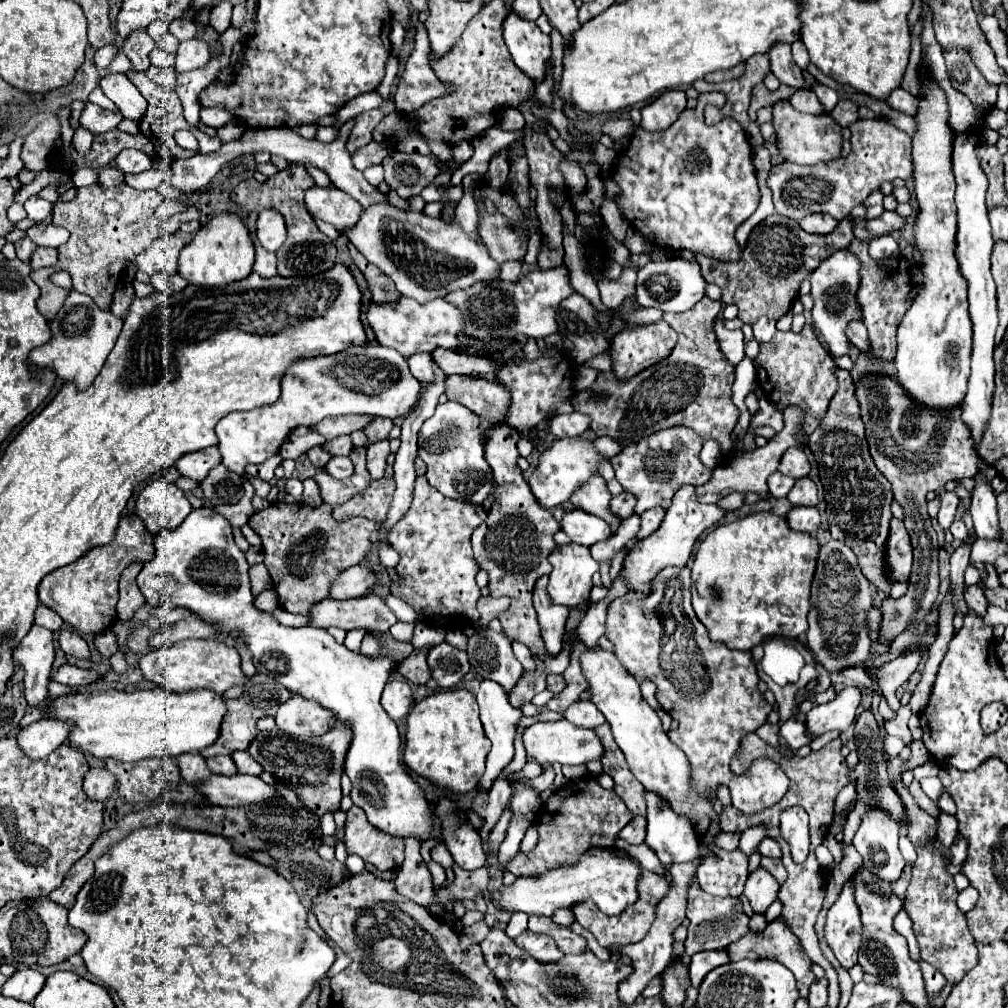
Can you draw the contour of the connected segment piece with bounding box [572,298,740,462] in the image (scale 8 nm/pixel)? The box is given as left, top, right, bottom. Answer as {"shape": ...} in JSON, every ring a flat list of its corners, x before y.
{"shape":[[702,298,692,310,682,314,666,314,670,328,678,332,678,344,672,354,642,370,638,376,618,380,612,372,600,372,592,390,606,394,604,402,592,402,592,390,576,392,572,398,574,410,592,418,592,430,596,436,610,436,618,440,622,448,640,442,642,438,666,430,672,426,692,428,702,440,716,440,722,450,722,460,732,460,732,430,738,422,738,408,732,404,734,366,726,360,714,334,714,320,720,314,720,302]]}

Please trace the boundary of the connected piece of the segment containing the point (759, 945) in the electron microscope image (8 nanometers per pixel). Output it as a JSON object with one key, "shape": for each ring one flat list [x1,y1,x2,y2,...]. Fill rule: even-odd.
{"shape":[[780,918,774,920,774,922,770,922,760,934,746,934,746,936,740,938,738,942,732,942,726,950,728,950,732,962,744,960,744,958,750,958,750,960,768,958,768,960,776,960,776,962,784,964,784,966,794,974,800,996,802,996,802,998,808,996,808,988,810,988,810,984,814,982,814,974,812,974,812,970,810,970,812,962,810,962,810,958,806,958,806,954,802,952,800,944,798,944,798,938,788,930,788,926,786,926]]}

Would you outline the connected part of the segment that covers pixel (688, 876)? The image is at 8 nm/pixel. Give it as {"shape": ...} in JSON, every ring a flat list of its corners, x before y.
{"shape":[[702,856,698,858,698,862,674,864,674,866,670,868,672,886,670,886,670,890,666,892,666,896,658,902,658,906,656,906,656,918,654,918,654,922,652,922,648,934,646,934,640,942,636,942,636,944,628,944,628,946,612,946,609,948,612,955,613,951,614,955,622,952,622,954,626,954,626,956,632,958,632,968,634,968,634,972,632,972,632,976,630,976,628,980,620,982,620,988,618,988,618,996,620,996,620,1000,622,1000,626,1006,630,1006,630,1004,640,996,640,990,644,990,644,986,646,986,656,974,660,974,662,970,666,970,666,966,670,964,672,942,674,942,672,934,674,934,674,930,682,924,682,920,686,918,686,898,688,898,688,888,690,888,690,882,696,880,696,868,700,866,700,862,702,862]]}

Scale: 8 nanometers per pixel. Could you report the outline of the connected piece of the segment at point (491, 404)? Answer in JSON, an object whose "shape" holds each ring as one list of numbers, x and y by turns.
{"shape":[[448,376,446,396,460,402,488,424,506,422,506,406,510,406,510,392,502,384,484,378,468,380,468,376]]}

